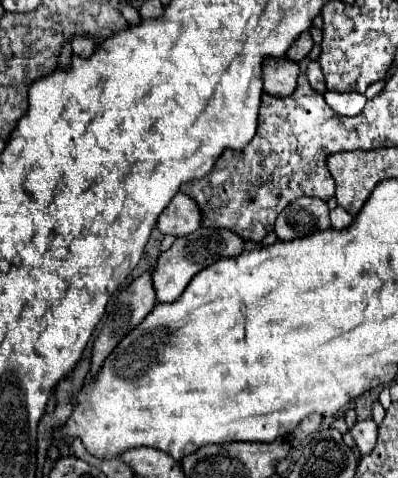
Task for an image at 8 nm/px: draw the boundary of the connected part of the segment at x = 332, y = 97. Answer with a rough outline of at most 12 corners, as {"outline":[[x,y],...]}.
{"outline":[[327,91],[325,101],[339,115],[357,115],[365,107],[363,93]]}

